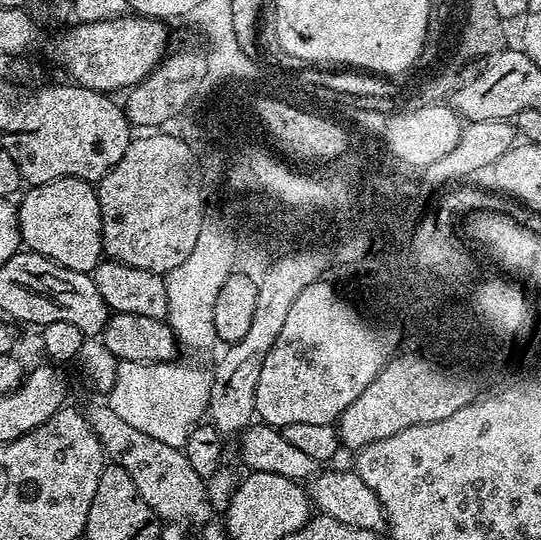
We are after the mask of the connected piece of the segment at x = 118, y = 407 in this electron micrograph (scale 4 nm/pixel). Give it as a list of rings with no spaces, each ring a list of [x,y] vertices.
[[[181,360],[173,362],[119,362],[115,384],[108,393],[108,401],[112,412],[120,416],[131,428],[145,432],[163,444],[172,444],[179,448],[185,447],[186,438],[195,426],[198,418],[207,413],[210,405],[210,374],[197,370],[194,366],[185,366]]]

